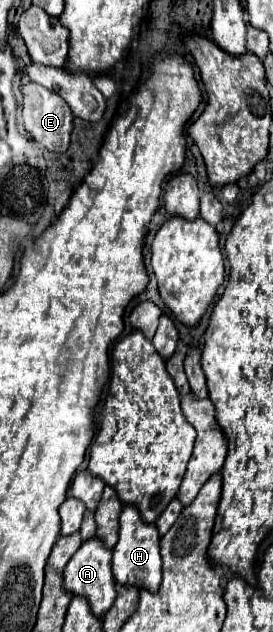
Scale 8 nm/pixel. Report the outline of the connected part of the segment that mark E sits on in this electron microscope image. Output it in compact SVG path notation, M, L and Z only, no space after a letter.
M28 82L22 88L22 92L24 92L24 112L22 112L22 116L24 116L26 132L50 152L66 152L68 146L70 146L70 134L74 130L74 116L72 116L70 106L56 92L48 90L40 84L34 84L34 82Z

